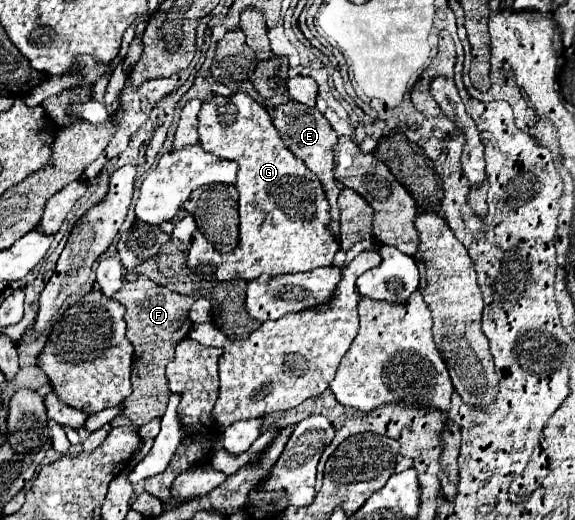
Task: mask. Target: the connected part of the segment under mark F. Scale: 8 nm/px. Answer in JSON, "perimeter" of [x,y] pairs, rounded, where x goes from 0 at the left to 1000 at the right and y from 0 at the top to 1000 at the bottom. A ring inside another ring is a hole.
{"perimeter":[[[240,533],[230,544],[216,544],[202,563],[202,579],[219,590],[219,625],[223,625],[223,652],[233,663],[233,717],[230,717],[230,760],[216,771],[216,794],[237,817],[254,817],[271,802],[282,802],[292,779],[292,733],[285,721],[289,702],[303,687],[303,667],[327,648],[334,633],[334,617],[327,598],[337,583],[337,571],[303,563],[275,544]]]}

